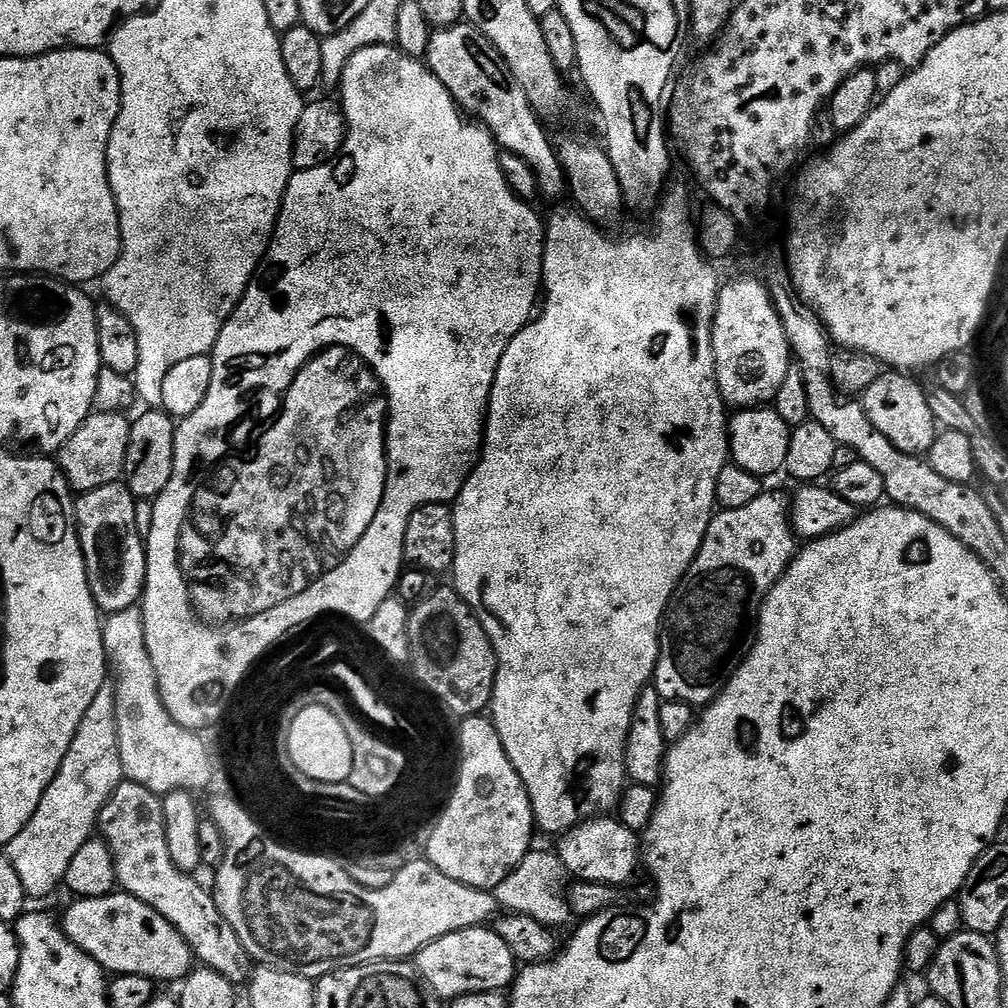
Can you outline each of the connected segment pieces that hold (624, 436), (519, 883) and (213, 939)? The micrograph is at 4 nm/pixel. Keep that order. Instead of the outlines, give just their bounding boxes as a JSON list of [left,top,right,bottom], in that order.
[[450,191,729,838],[494,850,574,930],[98,782,254,986]]

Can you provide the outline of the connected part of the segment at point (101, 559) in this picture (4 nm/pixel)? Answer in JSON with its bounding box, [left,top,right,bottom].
[74,482,148,614]

